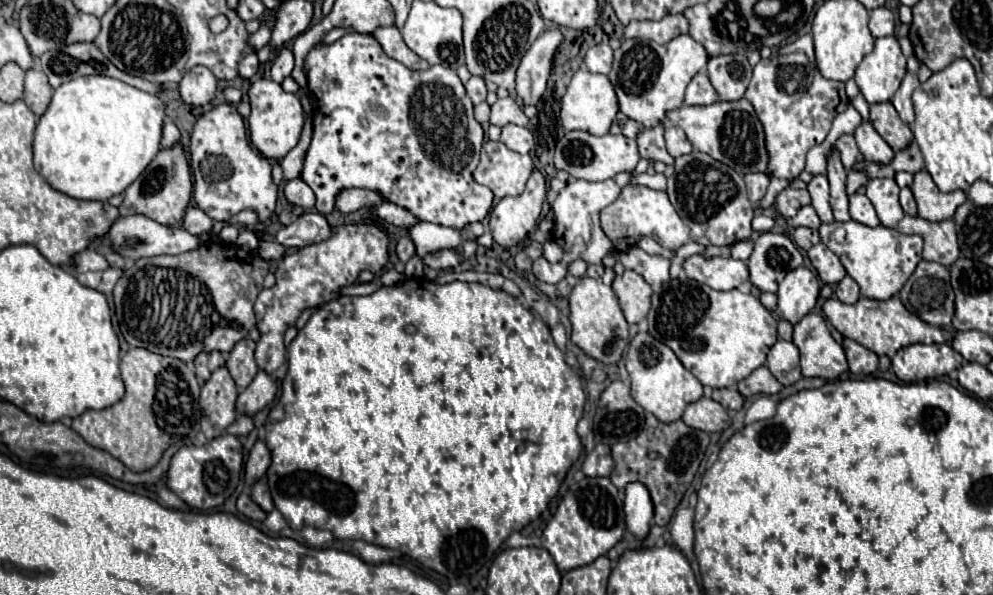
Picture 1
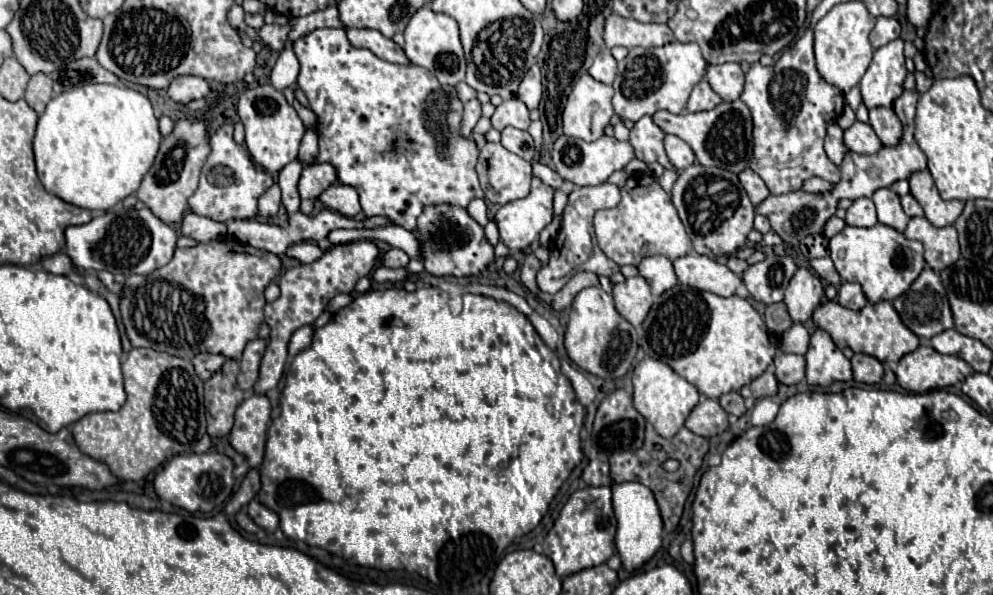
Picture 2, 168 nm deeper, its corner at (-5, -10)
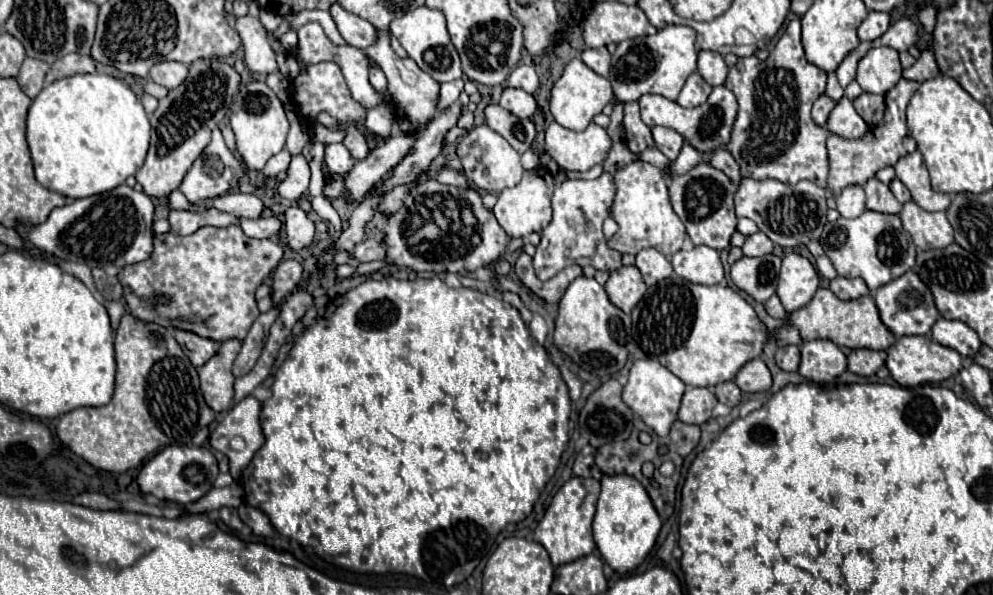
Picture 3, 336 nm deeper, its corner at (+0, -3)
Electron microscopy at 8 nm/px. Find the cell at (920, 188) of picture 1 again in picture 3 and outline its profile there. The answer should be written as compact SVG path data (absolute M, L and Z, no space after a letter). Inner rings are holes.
M919 151L899 159L895 165L897 179L911 191L913 201L925 211L945 211L951 205L951 197L947 193L935 193L929 183L929 171L923 163Z

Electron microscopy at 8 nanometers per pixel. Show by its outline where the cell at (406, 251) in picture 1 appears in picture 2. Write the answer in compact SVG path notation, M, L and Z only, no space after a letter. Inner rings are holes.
M390 248L388 252L384 252L382 254L382 264L386 266L386 268L404 268L406 264L408 264L408 254L404 254L402 250L398 250L398 248Z

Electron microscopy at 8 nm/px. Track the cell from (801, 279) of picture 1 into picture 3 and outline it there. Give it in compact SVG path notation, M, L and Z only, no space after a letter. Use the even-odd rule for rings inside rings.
M789 253L783 257L783 267L779 275L777 295L787 313L805 307L819 287L819 275L813 263L799 253Z

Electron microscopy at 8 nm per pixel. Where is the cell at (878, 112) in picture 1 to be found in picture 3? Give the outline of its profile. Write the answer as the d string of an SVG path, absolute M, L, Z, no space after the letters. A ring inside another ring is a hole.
M861 93L853 101L857 113L865 119L869 127L875 127L881 123L883 113L885 113L885 97L883 95L873 95L873 93Z

